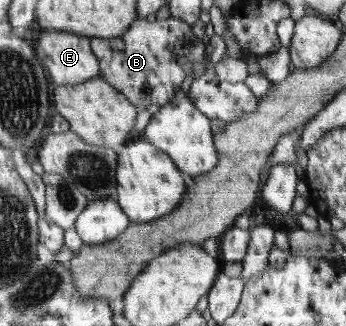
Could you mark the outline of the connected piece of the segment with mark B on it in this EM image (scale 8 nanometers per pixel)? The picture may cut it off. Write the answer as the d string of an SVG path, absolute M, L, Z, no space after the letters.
M173 16L159 21L139 19L122 36L93 38L91 45L101 62L100 78L124 93L141 109L153 104L164 107L176 98L190 74L193 74L193 80L198 80L212 67L206 54L206 42L194 34L189 22Z

